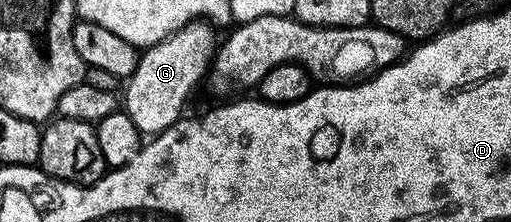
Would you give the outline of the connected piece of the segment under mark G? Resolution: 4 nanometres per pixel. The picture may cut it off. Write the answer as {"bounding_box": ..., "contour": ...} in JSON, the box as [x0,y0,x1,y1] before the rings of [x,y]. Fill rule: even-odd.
{"bounding_box":[125,21,217,137],"contour":[[[196,21],[181,28],[165,42],[148,47],[140,54],[137,73],[126,80],[125,114],[145,137],[163,135],[170,127],[184,118],[187,98],[213,65],[217,50],[216,28],[207,21]]]}

